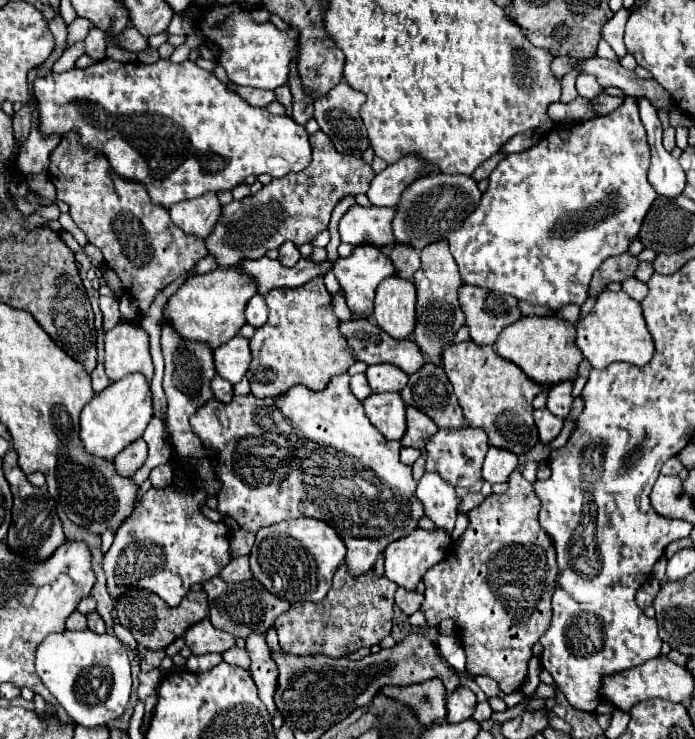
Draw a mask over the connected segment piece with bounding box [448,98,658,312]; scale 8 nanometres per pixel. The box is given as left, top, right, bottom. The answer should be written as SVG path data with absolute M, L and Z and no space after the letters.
M626 98L626 102L610 112L608 116L602 118L594 118L588 122L580 122L576 124L572 130L564 128L564 126L556 126L552 128L536 146L532 146L526 152L520 154L508 154L498 168L490 174L490 184L488 184L488 192L482 196L478 208L466 218L466 222L460 226L460 230L456 230L454 234L450 234L448 242L450 242L450 252L460 268L460 276L464 280L464 284L472 284L472 286L480 286L480 288L488 288L494 292L502 292L502 294L512 294L520 300L538 304L538 306L550 306L552 310L558 312L558 308L562 304L578 304L582 306L584 300L588 298L588 284L592 280L592 274L596 272L596 268L610 256L616 254L624 254L630 244L638 238L640 234L640 226L644 222L644 216L648 214L652 202L656 200L656 190L650 186L650 182L646 180L646 170L650 164L650 150L648 150L648 142L646 142L646 130L640 122L638 116L638 102L634 98Z

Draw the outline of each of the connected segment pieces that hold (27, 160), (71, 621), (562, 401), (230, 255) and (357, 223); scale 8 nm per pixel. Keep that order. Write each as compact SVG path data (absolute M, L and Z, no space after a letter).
M32 114L32 128L30 128L30 136L28 140L20 146L16 164L22 170L22 174L30 176L30 174L40 174L40 172L48 172L50 166L50 154L52 150L60 144L62 136L60 134L42 134L38 130L40 120L38 114Z
M72 612L68 618L66 618L66 630L78 631L88 628L86 626L86 616L82 616L80 612Z
M562 382L562 384L554 386L554 388L550 388L546 408L558 418L566 418L570 414L572 402L574 402L574 398L572 398L572 382Z
M322 130L310 136L310 146L312 162L308 168L276 178L262 186L260 192L222 206L222 214L212 234L206 238L208 254L214 256L220 268L238 266L244 260L258 260L268 250L278 248L284 242L294 242L296 246L312 242L322 230L328 228L330 214L340 198L348 194L366 194L374 172L362 156L338 152Z
M354 204L340 220L340 236L346 244L392 244L392 208L362 208Z

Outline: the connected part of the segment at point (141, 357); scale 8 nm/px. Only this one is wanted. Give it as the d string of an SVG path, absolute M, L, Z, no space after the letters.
M120 322L104 336L106 342L106 376L110 380L120 380L126 374L142 372L148 380L154 374L154 364L148 348L148 334L132 324Z

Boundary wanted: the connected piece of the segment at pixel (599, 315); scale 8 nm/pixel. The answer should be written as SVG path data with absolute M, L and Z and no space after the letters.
M622 290L602 292L592 312L576 322L576 346L582 350L584 358L592 364L592 368L606 368L612 362L644 366L654 354L654 340L646 328L642 308Z

